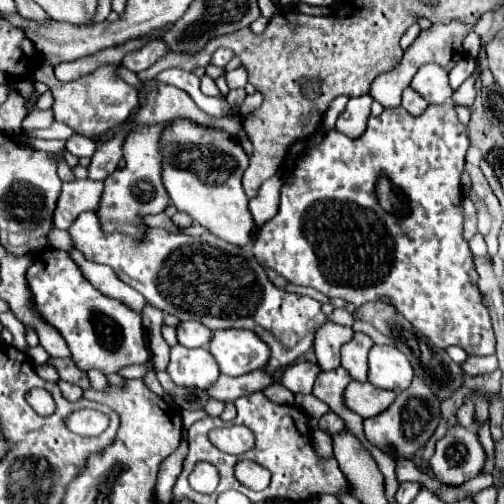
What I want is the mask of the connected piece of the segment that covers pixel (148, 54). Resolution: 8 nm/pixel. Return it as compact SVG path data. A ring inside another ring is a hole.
M151 41L151 43L147 43L141 51L133 53L133 55L127 55L127 57L123 59L123 65L125 65L129 71L139 73L139 71L143 71L143 69L149 69L149 67L151 67L159 57L163 57L165 53L169 53L169 49L167 49L161 41Z

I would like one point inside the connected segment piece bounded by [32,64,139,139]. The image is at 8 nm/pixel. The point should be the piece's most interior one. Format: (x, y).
(91, 105)

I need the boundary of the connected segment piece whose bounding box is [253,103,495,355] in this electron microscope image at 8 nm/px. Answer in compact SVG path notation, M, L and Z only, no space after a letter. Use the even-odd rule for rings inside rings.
M451 103L429 105L419 117L413 117L403 107L385 109L379 117L371 117L367 131L359 139L349 139L337 129L329 129L323 141L295 163L289 179L281 187L277 215L255 231L253 255L263 267L275 269L289 283L313 287L327 297L341 297L355 307L385 299L441 349L459 345L467 355L493 355L495 335L491 319L477 287L473 255L461 235L459 177L467 147L465 125L457 119ZM381 175L387 175L409 199L409 215L395 217L379 207L373 183Z

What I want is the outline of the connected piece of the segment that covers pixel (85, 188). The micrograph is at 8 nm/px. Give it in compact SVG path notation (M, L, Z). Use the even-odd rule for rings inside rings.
M67 181L63 183L59 201L57 201L57 211L53 217L53 227L55 229L69 229L71 223L85 211L95 211L99 197L101 197L101 187L103 181Z

